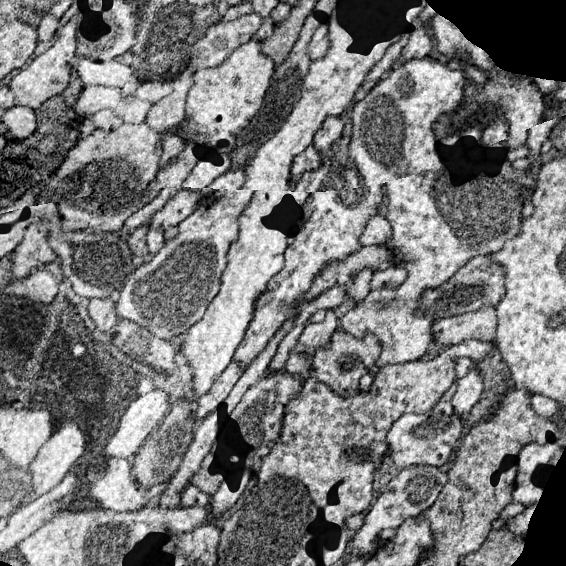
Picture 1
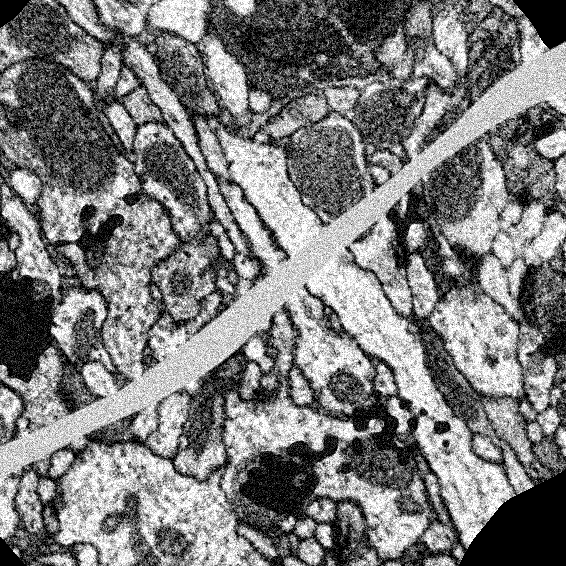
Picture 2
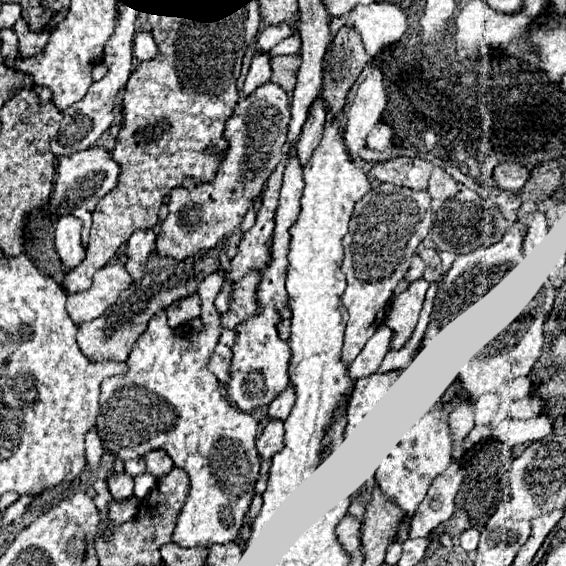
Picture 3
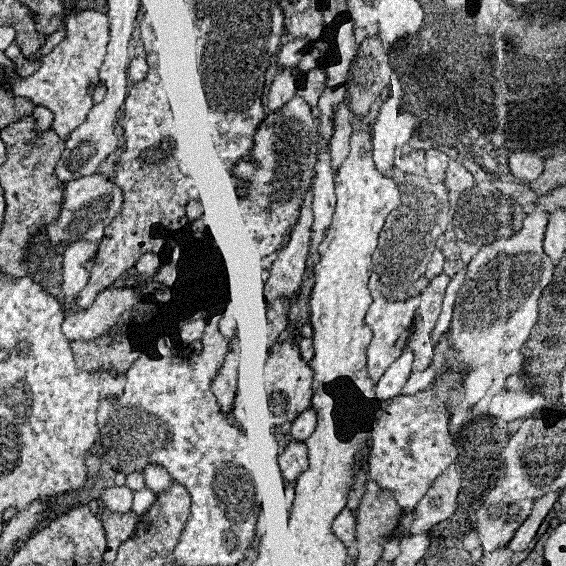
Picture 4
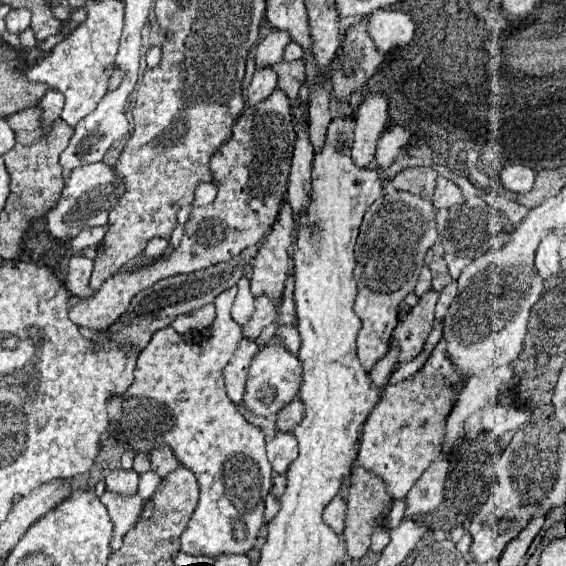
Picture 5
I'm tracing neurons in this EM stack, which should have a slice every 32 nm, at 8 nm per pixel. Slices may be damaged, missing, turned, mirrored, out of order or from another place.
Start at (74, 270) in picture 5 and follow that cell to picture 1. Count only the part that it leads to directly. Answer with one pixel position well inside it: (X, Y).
(470, 389)

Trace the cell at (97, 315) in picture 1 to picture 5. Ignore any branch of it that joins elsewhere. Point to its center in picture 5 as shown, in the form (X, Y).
(447, 195)

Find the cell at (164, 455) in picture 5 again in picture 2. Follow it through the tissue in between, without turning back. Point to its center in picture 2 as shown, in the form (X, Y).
(324, 509)

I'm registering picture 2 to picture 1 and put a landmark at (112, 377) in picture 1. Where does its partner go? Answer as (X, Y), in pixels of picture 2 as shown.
(279, 74)

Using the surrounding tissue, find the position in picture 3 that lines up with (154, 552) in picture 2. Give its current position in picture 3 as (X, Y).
(8, 390)

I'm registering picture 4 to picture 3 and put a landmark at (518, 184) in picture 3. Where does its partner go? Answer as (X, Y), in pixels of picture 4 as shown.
(533, 176)

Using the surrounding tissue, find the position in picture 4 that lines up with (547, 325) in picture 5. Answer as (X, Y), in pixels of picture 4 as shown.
(556, 311)

